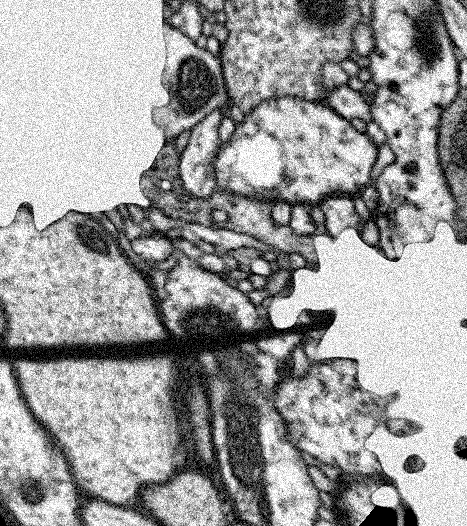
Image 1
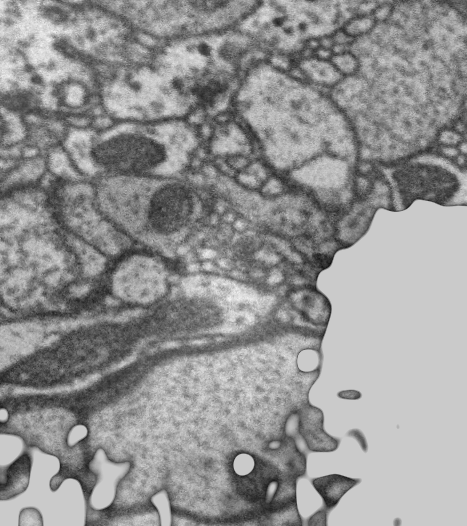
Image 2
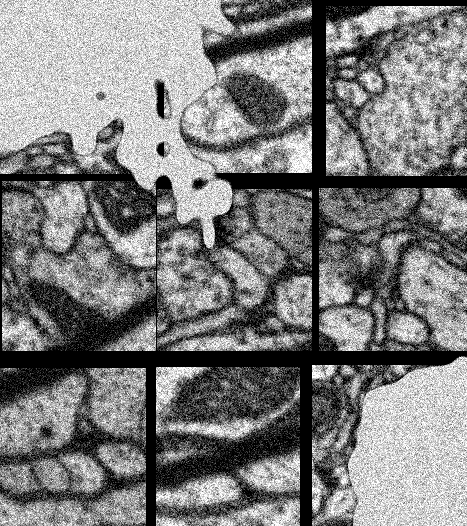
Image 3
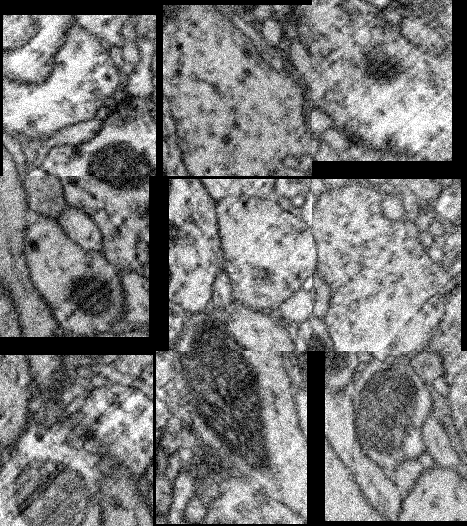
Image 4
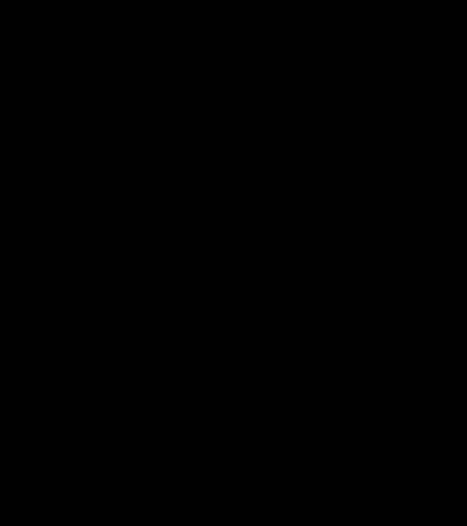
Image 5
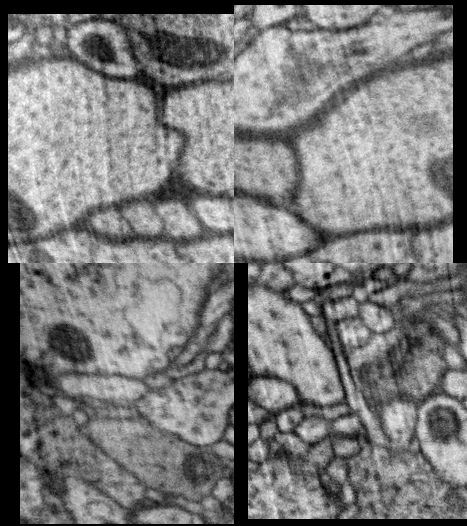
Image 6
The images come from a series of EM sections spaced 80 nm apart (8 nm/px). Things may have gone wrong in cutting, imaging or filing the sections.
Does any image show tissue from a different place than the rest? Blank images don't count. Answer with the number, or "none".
4

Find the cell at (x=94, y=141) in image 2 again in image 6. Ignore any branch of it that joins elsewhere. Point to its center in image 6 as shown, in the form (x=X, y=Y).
(x=197, y=409)

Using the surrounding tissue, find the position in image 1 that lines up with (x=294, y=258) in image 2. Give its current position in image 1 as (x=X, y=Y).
(x=207, y=233)

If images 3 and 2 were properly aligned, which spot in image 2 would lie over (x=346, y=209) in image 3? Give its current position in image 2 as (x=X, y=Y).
(x=181, y=17)

